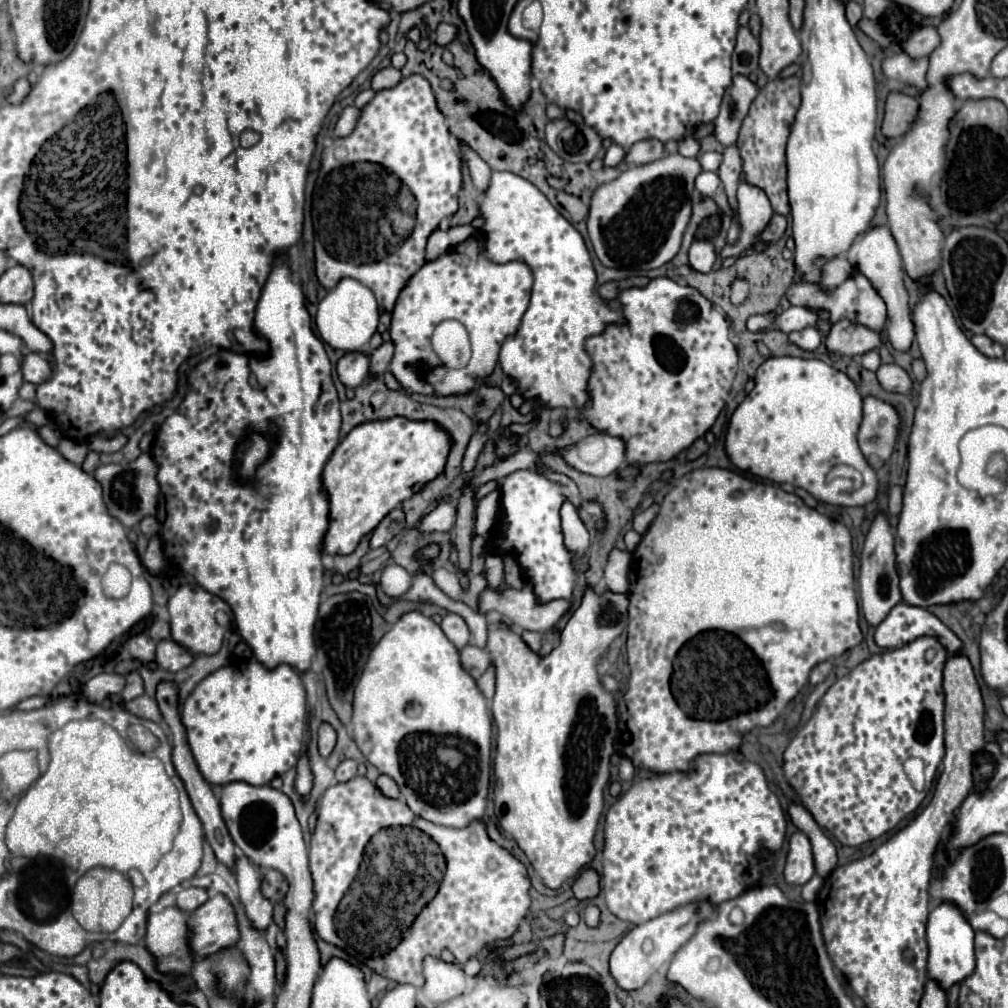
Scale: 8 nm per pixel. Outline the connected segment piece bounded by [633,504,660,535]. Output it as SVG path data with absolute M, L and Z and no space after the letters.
M653 504L651 507L645 511L636 515L636 518L633 518L633 529L636 530L640 535L643 535L653 519L658 515L660 506L658 504Z

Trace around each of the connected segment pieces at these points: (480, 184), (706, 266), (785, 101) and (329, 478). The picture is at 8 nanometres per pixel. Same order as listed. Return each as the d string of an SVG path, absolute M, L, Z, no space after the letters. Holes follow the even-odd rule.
M460 143L460 149L462 149L462 155L468 159L470 175L472 175L472 181L474 181L476 189L478 189L480 193L484 193L484 191L488 189L488 185L490 185L490 175L492 175L490 167L488 167L472 149L468 149L466 145Z
M694 241L690 247L690 267L698 273L710 273L716 253L710 241Z
M796 75L786 79L772 79L768 81L758 97L754 99L748 117L742 123L738 149L744 163L744 179L746 183L762 189L770 197L770 205L774 213L788 215L790 205L786 197L786 141L790 135L790 127L794 123L794 115L800 105L800 79ZM778 173L778 175L776 175Z
M390 417L386 421L356 425L336 447L322 473L330 499L330 525L324 537L324 551L330 555L352 553L358 541L374 531L392 509L444 471L448 453L450 433L442 433L434 421Z

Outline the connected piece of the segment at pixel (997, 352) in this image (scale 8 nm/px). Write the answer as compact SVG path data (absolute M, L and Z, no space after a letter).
M974 335L974 337L972 337L972 345L974 345L980 353L984 353L986 357L1002 357L1002 355L1004 355L1004 347L998 345L996 341L992 341L992 339L986 337L986 335Z

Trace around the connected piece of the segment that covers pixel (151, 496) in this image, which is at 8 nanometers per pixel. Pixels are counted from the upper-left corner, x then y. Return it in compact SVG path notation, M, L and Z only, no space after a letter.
M142 453L134 461L122 461L122 463L108 463L108 465L98 465L94 469L96 481L104 489L104 503L110 511L112 517L116 517L124 527L134 527L144 519L146 515L156 515L156 505L158 505L158 465L148 453Z

